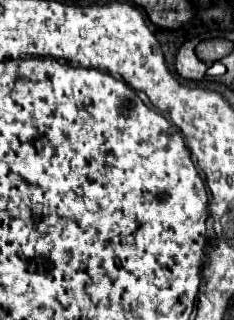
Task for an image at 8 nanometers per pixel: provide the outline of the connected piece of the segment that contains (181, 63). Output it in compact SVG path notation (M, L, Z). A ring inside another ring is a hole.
M185 41L177 53L177 59L175 59L175 67L177 67L177 73L183 77L183 79L191 79L191 81L201 81L205 79L205 71L209 67L209 63L201 61L195 53L195 45L197 41Z

